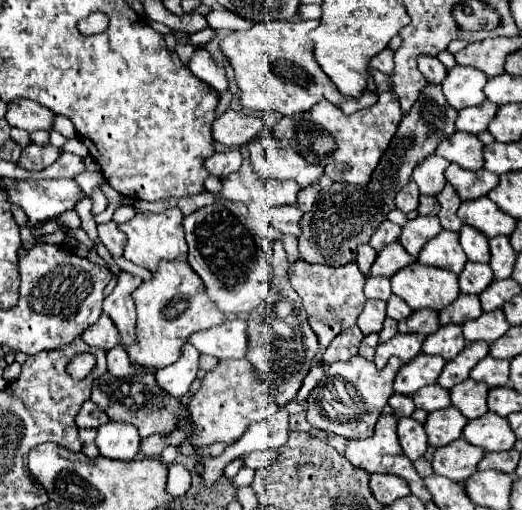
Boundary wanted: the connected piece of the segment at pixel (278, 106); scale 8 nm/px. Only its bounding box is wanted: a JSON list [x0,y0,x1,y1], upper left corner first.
[222,19,378,117]

